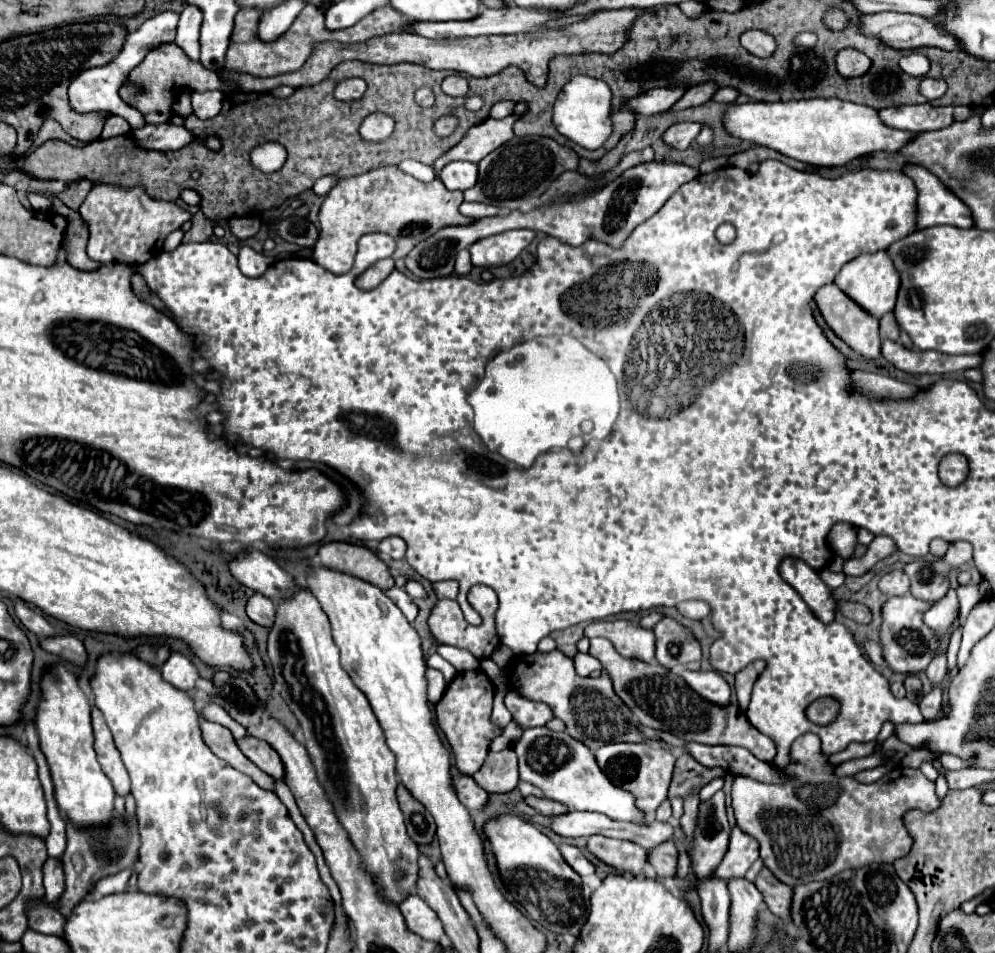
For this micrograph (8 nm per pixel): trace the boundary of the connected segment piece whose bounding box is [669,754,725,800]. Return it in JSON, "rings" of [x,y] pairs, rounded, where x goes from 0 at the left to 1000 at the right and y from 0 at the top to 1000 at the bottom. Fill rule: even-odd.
{"rings":[[[684,791],[678,800],[676,808],[676,818],[672,825],[672,839],[674,837],[684,837],[688,839],[690,835],[703,833],[709,823],[713,823],[717,816],[727,816],[729,808],[727,806],[711,806],[703,802],[694,791]]]}

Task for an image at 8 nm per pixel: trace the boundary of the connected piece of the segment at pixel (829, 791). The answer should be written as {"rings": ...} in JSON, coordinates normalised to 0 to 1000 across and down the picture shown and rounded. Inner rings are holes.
{"rings":[[[817,768],[805,770],[797,779],[795,795],[797,800],[789,808],[785,808],[795,814],[793,823],[765,823],[751,814],[739,814],[737,821],[737,850],[741,867],[763,884],[765,902],[777,915],[777,919],[791,930],[813,928],[817,923],[831,923],[833,919],[841,919],[841,915],[847,915],[851,911],[861,913],[877,905],[897,907],[906,898],[912,898],[914,890],[918,888],[918,879],[914,877],[908,865],[908,854],[912,850],[938,852],[946,844],[940,833],[940,821],[932,818],[926,812],[926,808],[904,804],[893,810],[893,818],[889,816],[877,823],[863,823],[857,814],[839,816],[837,806],[831,802],[831,793],[825,791],[823,772]],[[819,865],[825,869],[825,888],[813,888],[815,871],[821,871]]]}

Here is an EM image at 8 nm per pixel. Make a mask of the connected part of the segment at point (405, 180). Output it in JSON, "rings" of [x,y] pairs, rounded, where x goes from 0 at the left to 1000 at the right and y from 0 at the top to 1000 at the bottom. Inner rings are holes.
{"rings":[[[383,174],[367,183],[341,189],[321,218],[323,250],[317,258],[315,273],[337,288],[347,288],[355,279],[359,254],[365,246],[387,243],[395,248],[399,260],[395,273],[407,271],[423,252],[431,250],[445,237],[471,235],[473,229],[461,225],[463,201],[451,201],[441,189],[423,191],[399,174]]]}

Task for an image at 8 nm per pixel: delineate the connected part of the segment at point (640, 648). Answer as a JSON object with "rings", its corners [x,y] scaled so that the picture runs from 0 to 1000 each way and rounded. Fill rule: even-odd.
{"rings":[[[630,651],[618,653],[596,653],[588,659],[590,669],[610,669],[618,682],[634,693],[644,693],[650,697],[658,695],[658,667],[654,661],[636,657]]]}

